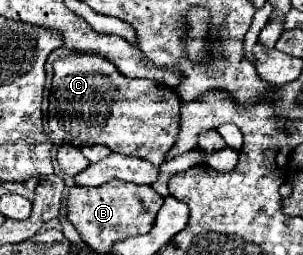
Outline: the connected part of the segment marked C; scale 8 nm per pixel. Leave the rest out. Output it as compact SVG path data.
M68 55L54 61L54 79L52 79L52 95L48 107L48 125L50 131L56 133L64 143L72 145L92 145L100 143L110 147L122 155L144 157L154 165L160 165L168 153L168 149L176 143L178 137L178 121L180 121L180 97L176 97L174 89L160 85L148 79L128 79L116 73L116 67L110 61L100 57L90 59L88 55Z

